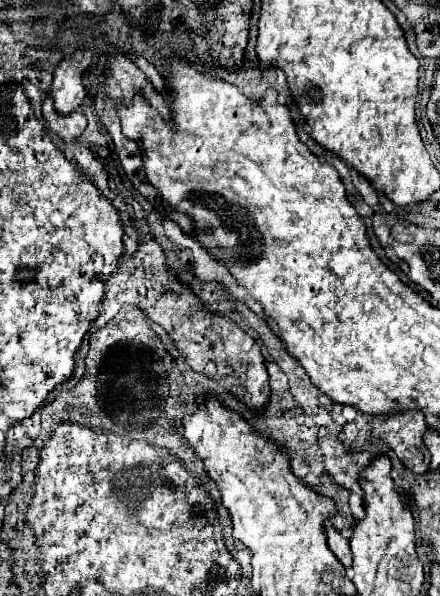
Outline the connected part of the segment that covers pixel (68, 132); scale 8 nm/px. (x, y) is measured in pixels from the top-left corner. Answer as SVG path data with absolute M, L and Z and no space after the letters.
M45 94L43 96L43 118L49 122L49 128L59 136L63 138L65 142L71 142L71 140L77 140L83 130L87 128L87 118L83 116L83 112L73 112L73 114L67 114L67 116L59 116L53 108L53 98L51 94Z

